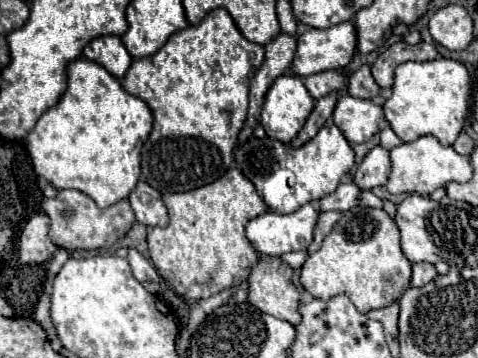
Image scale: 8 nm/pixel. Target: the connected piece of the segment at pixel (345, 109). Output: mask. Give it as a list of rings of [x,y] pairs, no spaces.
[[[346,93],[338,99],[332,117],[350,143],[364,143],[380,131],[384,111],[382,105],[376,105],[370,99],[356,99]]]

